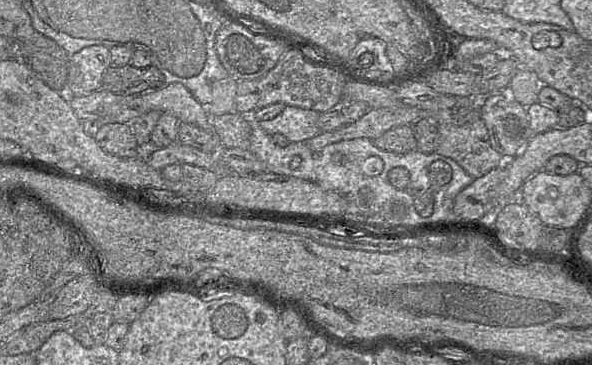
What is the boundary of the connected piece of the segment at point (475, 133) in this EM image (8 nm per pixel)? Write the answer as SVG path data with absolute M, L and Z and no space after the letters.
M483 120L464 126L438 125L438 128L439 144L435 152L453 159L473 178L503 167L505 159L491 146Z

